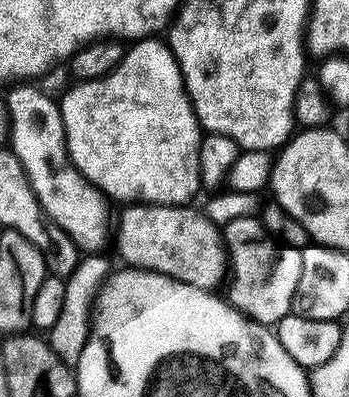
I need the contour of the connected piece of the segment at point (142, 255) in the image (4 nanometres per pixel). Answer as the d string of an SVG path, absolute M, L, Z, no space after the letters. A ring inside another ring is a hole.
M130 203L125 206L122 218L116 221L116 245L118 253L127 266L136 269L147 269L150 273L163 273L177 281L188 283L197 289L217 290L218 284L228 277L228 254L223 234L205 212L190 209L186 205L148 205Z

